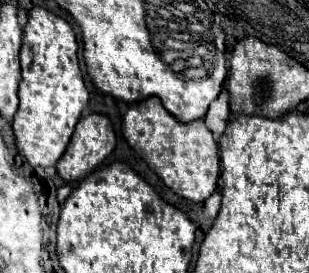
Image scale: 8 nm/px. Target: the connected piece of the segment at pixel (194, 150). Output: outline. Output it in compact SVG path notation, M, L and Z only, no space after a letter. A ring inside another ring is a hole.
M148 97L128 107L126 115L122 117L122 133L130 147L144 157L150 169L158 173L176 195L202 203L216 191L220 177L218 143L202 119L180 123L164 109L158 97Z

